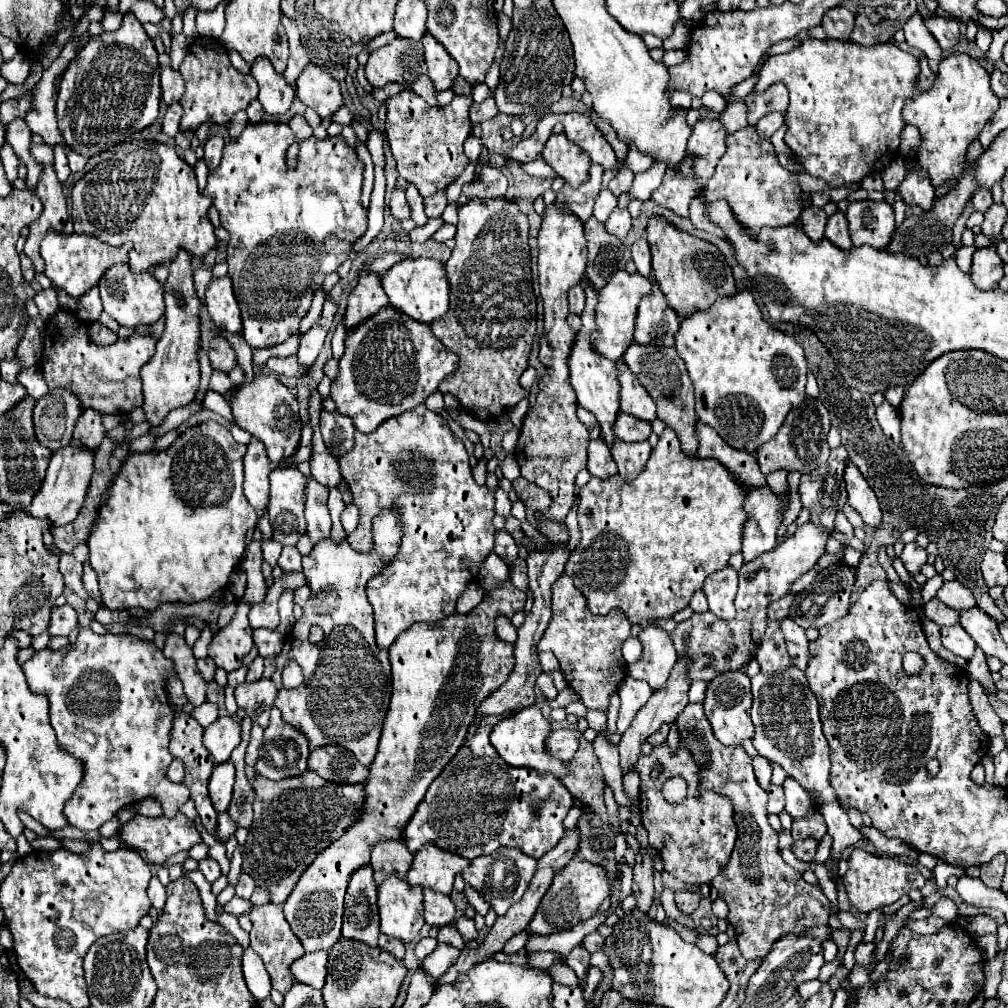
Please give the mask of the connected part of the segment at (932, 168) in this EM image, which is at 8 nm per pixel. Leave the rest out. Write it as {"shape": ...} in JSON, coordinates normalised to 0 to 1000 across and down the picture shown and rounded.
{"shape":[[[958,53],[937,57],[931,66],[929,82],[921,90],[915,90],[899,100],[897,118],[915,134],[915,144],[909,158],[921,170],[927,186],[952,174],[962,140],[970,136],[988,108],[990,96],[982,88],[982,72]]]}

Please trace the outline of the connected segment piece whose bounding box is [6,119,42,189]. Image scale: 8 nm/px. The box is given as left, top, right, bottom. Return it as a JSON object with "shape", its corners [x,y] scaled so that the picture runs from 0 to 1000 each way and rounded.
{"shape":[[[14,118],[12,122],[8,122],[6,136],[8,136],[8,142],[14,146],[14,152],[18,154],[18,158],[28,166],[26,182],[30,184],[30,188],[34,188],[42,174],[42,168],[38,168],[38,160],[30,154],[32,138],[30,138],[30,130],[28,130],[28,124],[24,122],[24,118]]]}

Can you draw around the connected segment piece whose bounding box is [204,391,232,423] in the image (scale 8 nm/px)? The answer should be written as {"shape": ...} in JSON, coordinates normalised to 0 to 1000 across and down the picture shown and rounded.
{"shape":[[[206,388],[204,394],[202,394],[202,404],[210,406],[212,410],[220,412],[222,416],[226,416],[230,420],[230,408],[228,408],[228,402],[226,402],[226,398],[224,398],[222,392],[218,392],[214,388]]]}

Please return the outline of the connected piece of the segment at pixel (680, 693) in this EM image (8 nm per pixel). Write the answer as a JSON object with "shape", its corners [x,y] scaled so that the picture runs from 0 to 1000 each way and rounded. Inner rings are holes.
{"shape":[[[675,654],[675,656],[669,660],[669,664],[667,664],[667,668],[665,668],[665,672],[663,672],[661,682],[647,688],[647,691],[643,693],[643,697],[631,707],[631,711],[629,711],[629,715],[625,717],[623,725],[617,729],[617,733],[615,733],[615,737],[613,737],[613,741],[615,741],[617,767],[621,767],[623,763],[629,761],[629,757],[631,757],[631,753],[633,753],[633,749],[635,749],[635,737],[637,737],[637,733],[641,733],[643,729],[647,729],[649,725],[653,725],[655,719],[667,717],[667,715],[673,711],[673,707],[683,699],[683,689],[681,689],[681,688],[683,688],[685,676],[683,676],[683,670],[681,670],[681,668],[683,668],[681,660],[683,660],[683,654]]]}

